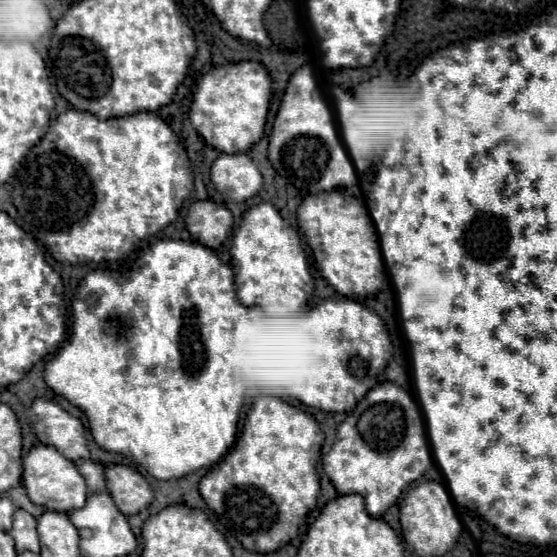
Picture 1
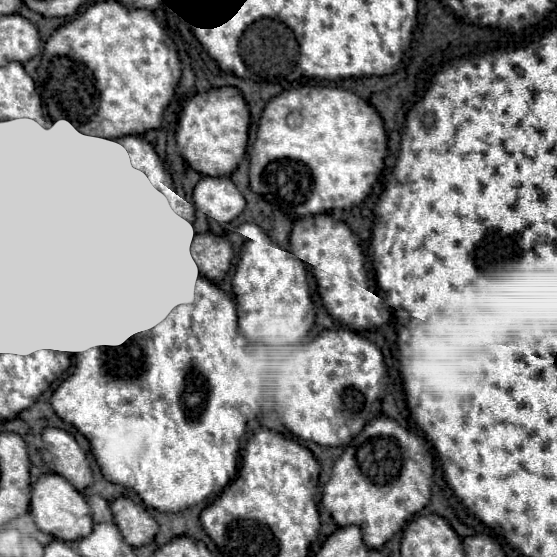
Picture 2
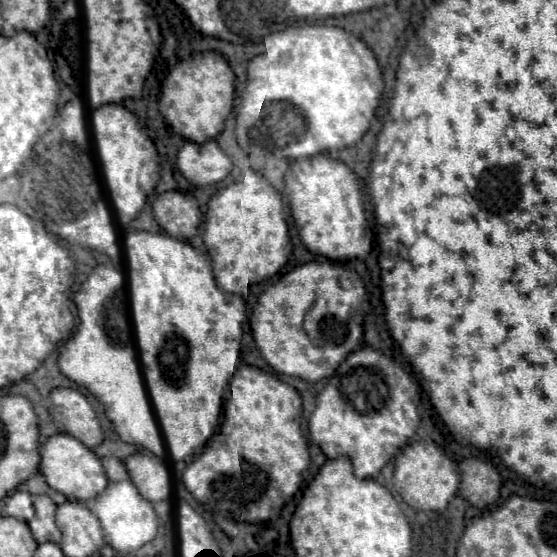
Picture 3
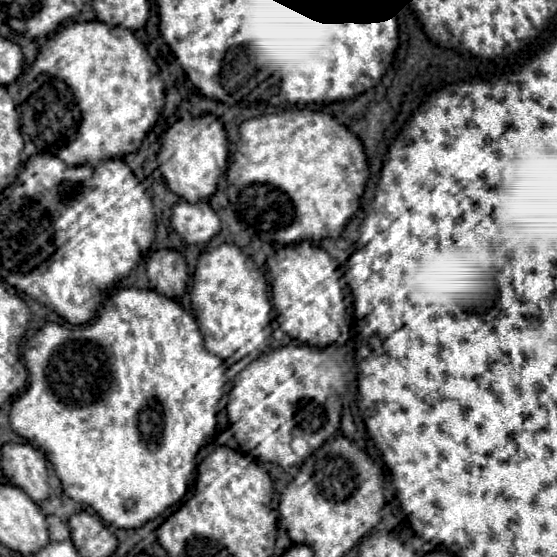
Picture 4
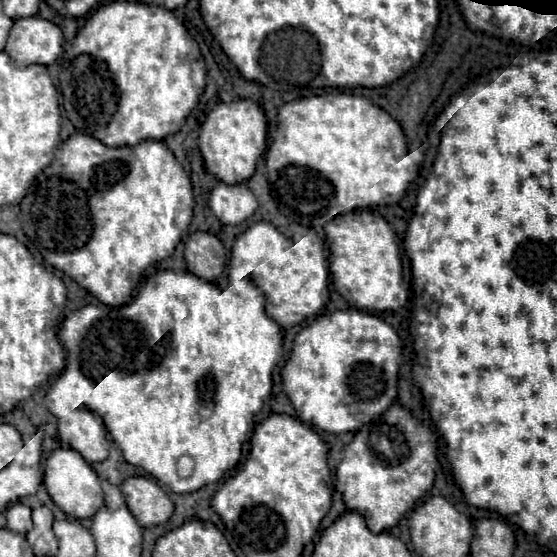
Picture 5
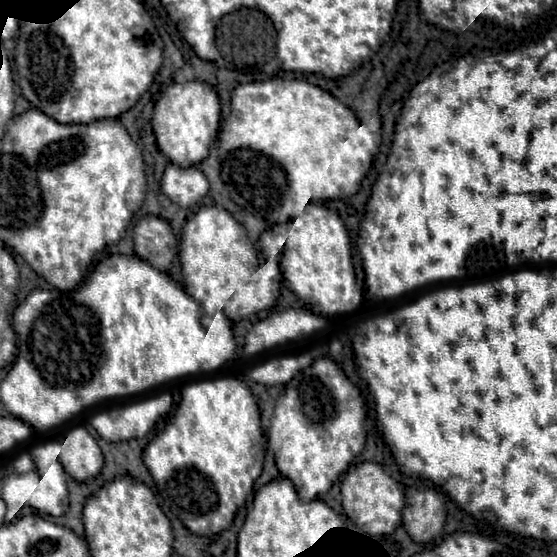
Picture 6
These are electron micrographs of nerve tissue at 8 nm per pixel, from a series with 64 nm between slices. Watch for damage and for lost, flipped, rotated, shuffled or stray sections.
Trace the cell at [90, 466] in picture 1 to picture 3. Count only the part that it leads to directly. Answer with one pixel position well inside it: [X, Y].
[116, 472]

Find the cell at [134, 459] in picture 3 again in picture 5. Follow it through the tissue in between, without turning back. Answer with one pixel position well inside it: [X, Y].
[146, 503]

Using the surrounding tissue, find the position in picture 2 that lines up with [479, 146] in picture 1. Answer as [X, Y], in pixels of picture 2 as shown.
[489, 158]

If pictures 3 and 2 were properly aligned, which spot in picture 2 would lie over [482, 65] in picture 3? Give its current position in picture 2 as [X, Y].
[487, 136]

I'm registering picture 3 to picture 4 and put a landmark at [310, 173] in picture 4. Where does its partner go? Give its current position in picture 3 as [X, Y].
[324, 89]

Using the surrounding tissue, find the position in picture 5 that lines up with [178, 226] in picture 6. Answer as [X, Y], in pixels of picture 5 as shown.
[226, 243]

